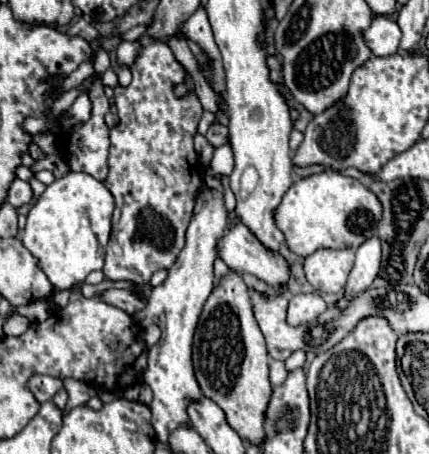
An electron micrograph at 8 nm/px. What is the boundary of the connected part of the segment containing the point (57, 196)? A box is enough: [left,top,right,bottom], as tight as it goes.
[22,173,114,289]

